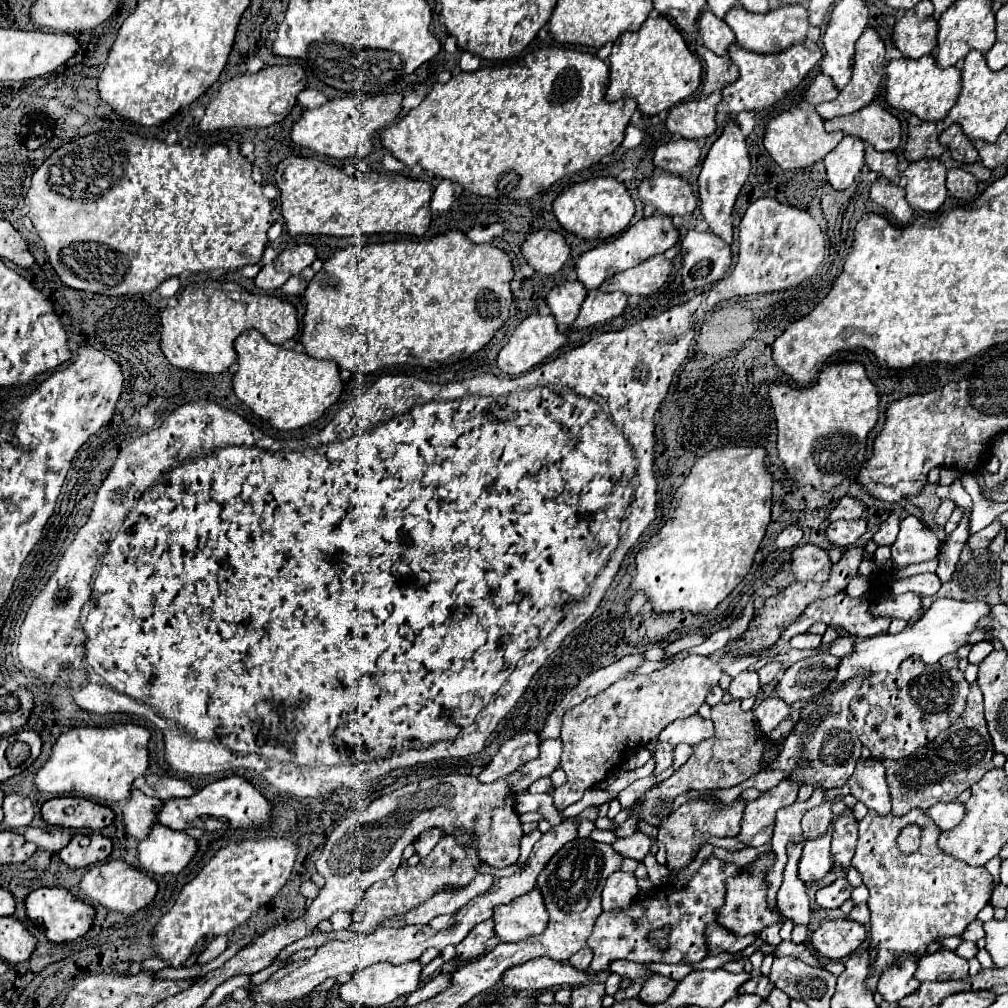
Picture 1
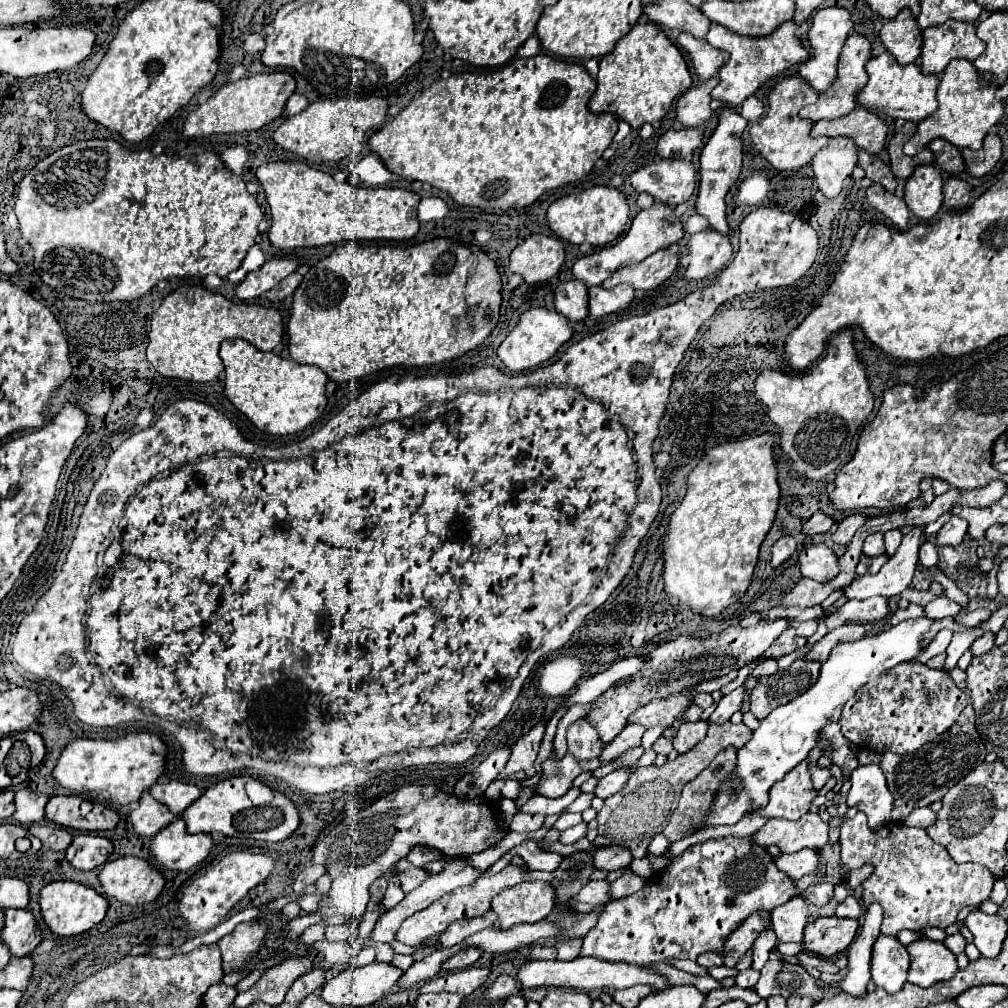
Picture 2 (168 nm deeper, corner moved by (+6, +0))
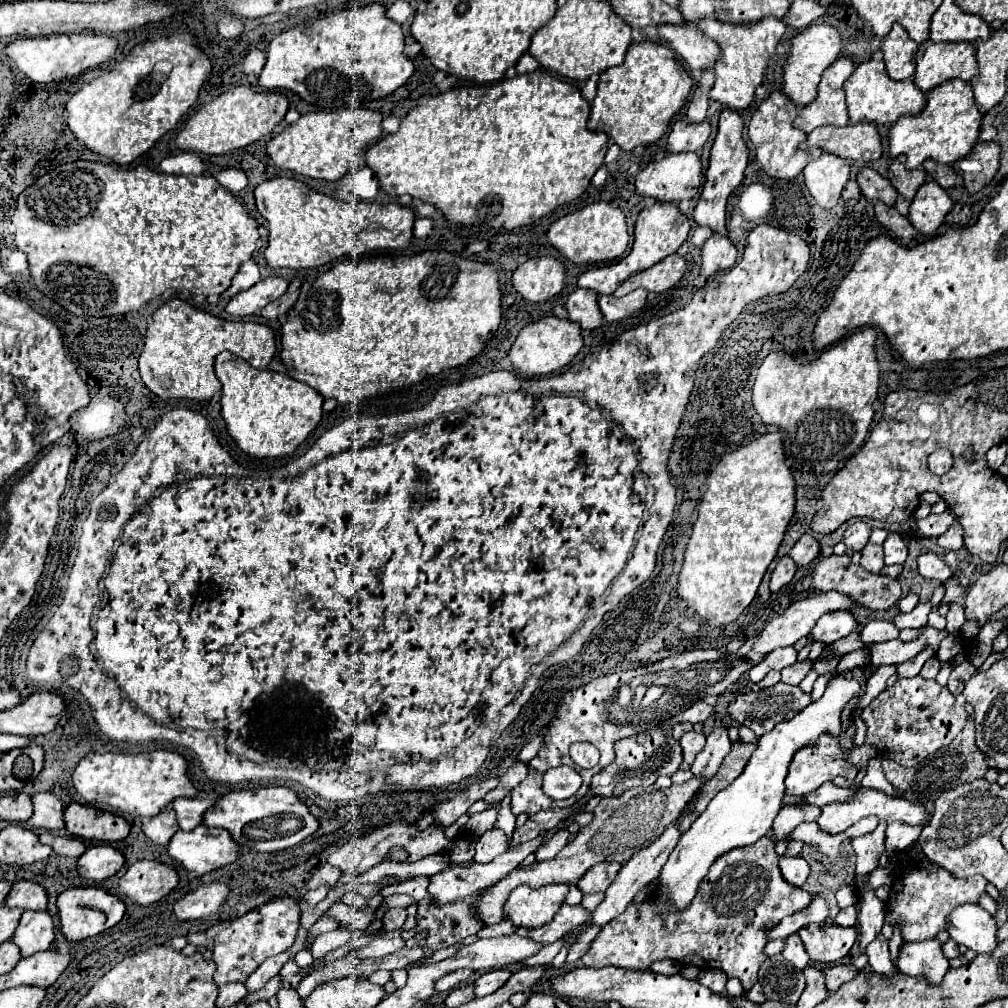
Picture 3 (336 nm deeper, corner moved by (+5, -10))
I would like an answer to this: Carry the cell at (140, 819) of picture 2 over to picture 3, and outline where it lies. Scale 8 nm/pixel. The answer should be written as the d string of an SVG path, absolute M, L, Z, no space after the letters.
M162 810L160 814L148 818L142 822L142 832L160 846L166 846L170 842L170 838L176 834L178 826L176 826L176 814L172 814L172 810Z

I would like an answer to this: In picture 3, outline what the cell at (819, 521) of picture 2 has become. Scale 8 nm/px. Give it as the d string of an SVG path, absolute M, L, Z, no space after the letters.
M802 534L802 538L794 544L794 548L790 550L790 558L796 560L798 566L806 566L810 564L816 556L820 554L820 544L816 538L812 538L810 534Z

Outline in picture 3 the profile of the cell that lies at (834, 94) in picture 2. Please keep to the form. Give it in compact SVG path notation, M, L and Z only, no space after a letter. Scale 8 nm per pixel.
M840 56L820 80L820 90L816 96L816 102L804 106L800 110L800 116L796 118L796 128L804 130L806 134L812 132L818 126L846 126L850 122L846 100L844 100L844 82L854 72L856 64L852 58Z

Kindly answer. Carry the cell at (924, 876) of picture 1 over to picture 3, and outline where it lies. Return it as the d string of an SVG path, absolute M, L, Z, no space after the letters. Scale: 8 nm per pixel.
M906 856L898 862L898 872L894 874L894 882L890 886L890 894L886 900L886 922L890 926L900 924L900 934L904 942L910 940L928 940L936 938L938 932L948 930L948 916L960 904L978 904L980 896L986 894L988 880L984 876L970 876L970 878L956 878L940 864L928 858L914 858Z

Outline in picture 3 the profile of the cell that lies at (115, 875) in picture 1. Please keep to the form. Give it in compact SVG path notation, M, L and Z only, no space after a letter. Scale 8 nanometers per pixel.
M140 860L134 862L120 878L118 896L128 898L138 906L150 906L172 892L176 884L178 874L174 868L152 860Z

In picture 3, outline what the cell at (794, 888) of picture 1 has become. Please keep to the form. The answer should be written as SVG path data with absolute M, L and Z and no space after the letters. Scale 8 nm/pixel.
M790 934L790 936L786 938L782 956L784 956L788 962L792 962L796 968L800 968L800 970L802 970L804 966L810 966L810 958L808 958L808 954L806 954L806 950L804 950L798 934Z

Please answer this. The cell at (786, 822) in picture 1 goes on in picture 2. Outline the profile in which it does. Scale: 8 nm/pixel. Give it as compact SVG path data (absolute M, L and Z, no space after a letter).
M773 930L761 932L761 936L753 944L753 966L751 968L761 970L765 966L765 962L767 962L769 952L775 948L775 944L777 944L777 938L775 938Z

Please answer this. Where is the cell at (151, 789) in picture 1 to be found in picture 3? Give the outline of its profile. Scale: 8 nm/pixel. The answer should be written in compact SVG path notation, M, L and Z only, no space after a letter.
M176 798L172 802L172 810L176 812L180 830L188 832L196 828L202 822L204 812L212 806L212 800L200 800L200 798Z

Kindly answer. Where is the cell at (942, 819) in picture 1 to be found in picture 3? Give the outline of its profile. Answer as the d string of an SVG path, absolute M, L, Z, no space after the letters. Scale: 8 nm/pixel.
M892 822L892 826L886 828L886 850L896 852L896 850L906 850L912 846L924 826L908 826L904 822Z

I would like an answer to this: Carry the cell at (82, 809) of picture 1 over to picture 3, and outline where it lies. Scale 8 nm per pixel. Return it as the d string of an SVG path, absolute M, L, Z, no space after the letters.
M74 802L64 810L64 826L72 836L102 842L124 840L130 832L130 824L122 816Z

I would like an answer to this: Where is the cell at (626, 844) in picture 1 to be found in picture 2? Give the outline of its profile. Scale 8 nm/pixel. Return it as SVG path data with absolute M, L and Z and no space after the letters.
M607 846L607 848L599 848L595 854L593 854L593 866L597 870L619 870L623 866L629 866L633 860L631 852L623 846Z

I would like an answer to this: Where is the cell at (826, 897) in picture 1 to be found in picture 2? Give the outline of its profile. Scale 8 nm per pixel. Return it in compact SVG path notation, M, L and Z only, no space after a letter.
M755 834L745 838L711 838L701 844L693 844L683 854L671 860L671 864L655 872L645 886L621 900L613 900L605 906L599 922L583 938L581 956L593 956L607 962L633 962L633 964L651 964L665 962L675 958L697 960L703 952L723 952L723 940L753 912L767 910L771 912L779 904L785 904L793 896L803 896L805 900L825 906L833 898L833 884L815 884L805 890L797 890L795 882L779 872L773 864L773 858L767 852L767 846L755 844Z

